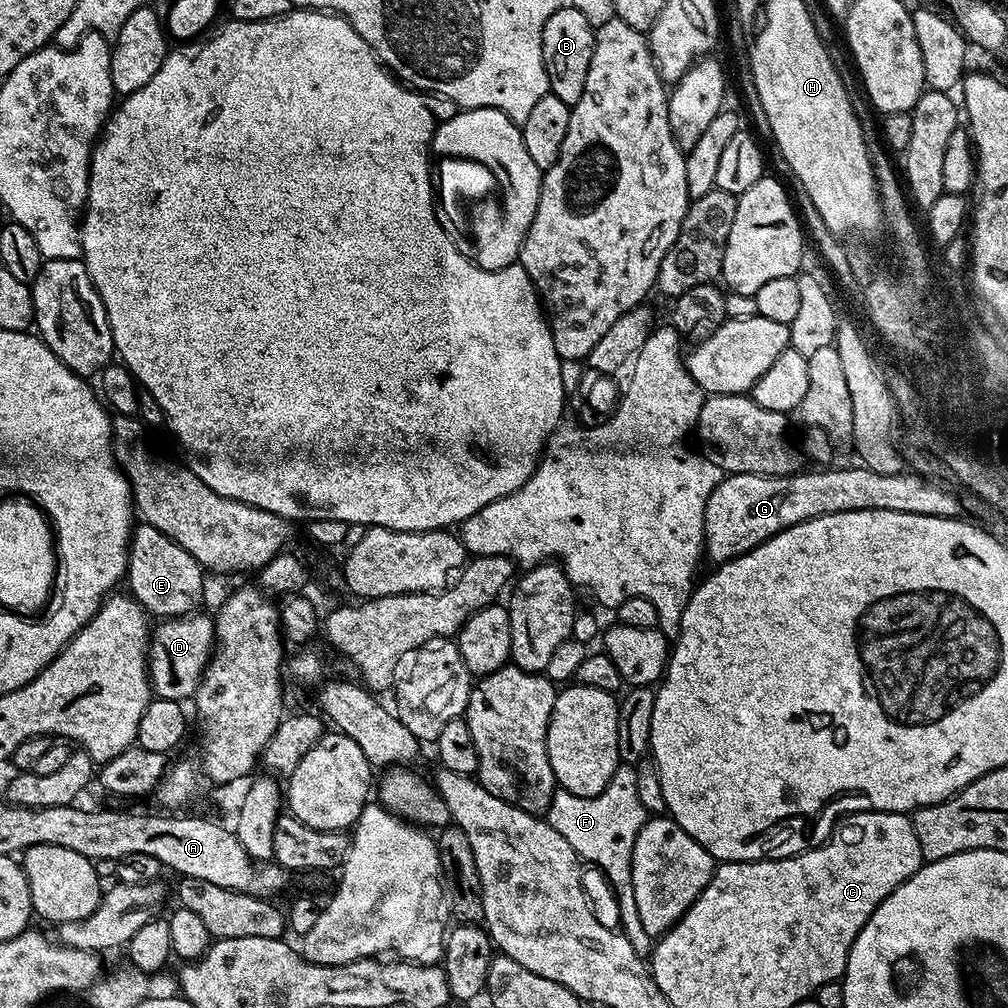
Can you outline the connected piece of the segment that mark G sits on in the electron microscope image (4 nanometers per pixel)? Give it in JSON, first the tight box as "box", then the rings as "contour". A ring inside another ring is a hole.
{"box":[704,466,964,566],"contour":[[[824,466],[819,470],[812,470],[816,472],[807,472],[807,470],[801,470],[791,476],[759,476],[758,474],[746,474],[745,472],[734,472],[725,475],[721,479],[718,486],[714,486],[714,490],[710,494],[710,498],[706,502],[706,510],[704,511],[704,556],[707,559],[713,560],[713,565],[719,566],[727,562],[727,560],[733,560],[735,556],[741,556],[746,554],[750,550],[754,550],[762,542],[766,542],[774,534],[778,534],[782,530],[786,530],[790,526],[794,526],[798,522],[806,522],[810,518],[818,518],[819,516],[825,516],[826,514],[842,514],[843,512],[849,512],[850,510],[898,510],[899,512],[905,512],[906,514],[926,514],[927,516],[955,516],[959,517],[960,512],[964,508],[964,504],[951,492],[951,487],[945,486],[943,483],[937,482],[934,479],[928,479],[925,476],[917,475],[911,470],[901,470],[894,474],[878,474],[874,470],[863,466],[855,466],[856,468],[836,468],[837,466]]]}

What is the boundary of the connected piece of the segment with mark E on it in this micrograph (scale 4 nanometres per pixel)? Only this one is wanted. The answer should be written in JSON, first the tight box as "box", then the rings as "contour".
{"box":[126,522,206,618],"contour":[[[143,522],[132,530],[128,546],[128,571],[126,573],[127,591],[144,607],[144,611],[156,618],[175,618],[197,611],[200,595],[204,588],[200,579],[206,576],[205,569],[178,542],[166,538],[162,530]]]}

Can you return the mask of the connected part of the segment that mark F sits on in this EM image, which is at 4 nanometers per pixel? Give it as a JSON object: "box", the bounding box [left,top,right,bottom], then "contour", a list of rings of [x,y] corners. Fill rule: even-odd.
{"box":[546,763,654,957],"contour":[[[621,763],[614,770],[614,778],[602,790],[602,794],[582,798],[563,790],[552,795],[546,819],[570,846],[574,846],[577,856],[585,865],[593,864],[604,871],[610,887],[616,891],[616,904],[620,907],[622,931],[630,946],[638,955],[647,957],[654,947],[653,937],[642,930],[642,918],[638,918],[638,906],[634,906],[634,886],[632,885],[632,855],[634,842],[642,830],[646,813],[638,798],[638,778],[633,765]]]}

